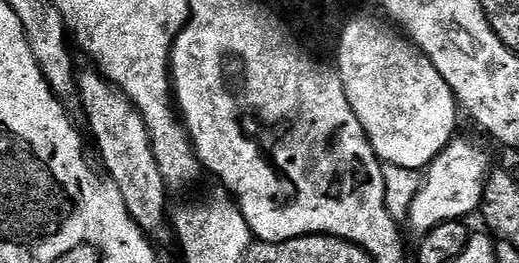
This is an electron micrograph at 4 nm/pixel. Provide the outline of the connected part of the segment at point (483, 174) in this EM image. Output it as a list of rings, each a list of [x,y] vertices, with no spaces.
[[[454,138],[424,172],[417,197],[409,207],[407,223],[410,223],[417,233],[424,233],[435,229],[435,225],[452,219],[464,220],[464,215],[469,215],[472,211],[474,214],[480,208],[485,182],[489,180],[490,174],[488,153],[469,139]]]

